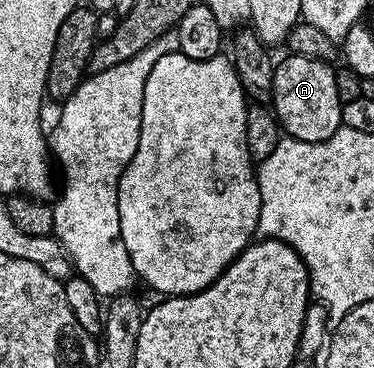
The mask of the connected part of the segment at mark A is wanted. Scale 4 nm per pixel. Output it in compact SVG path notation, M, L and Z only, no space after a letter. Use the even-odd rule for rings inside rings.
M288 54L276 62L270 106L287 137L303 142L325 142L342 125L341 105L336 70L329 63L297 54Z

